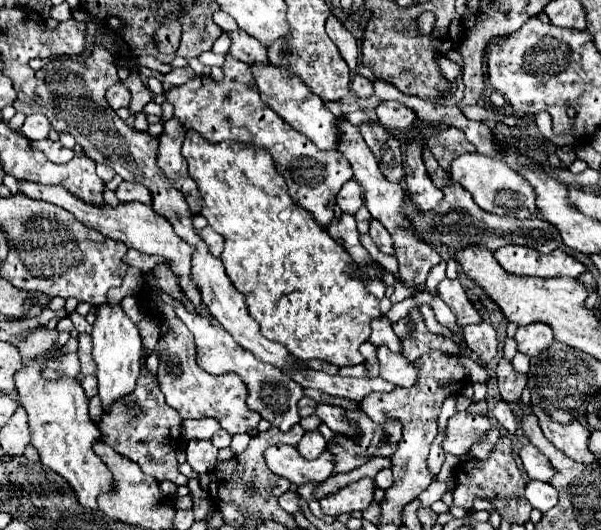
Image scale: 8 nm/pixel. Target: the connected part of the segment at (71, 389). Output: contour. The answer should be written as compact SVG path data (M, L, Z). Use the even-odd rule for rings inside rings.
M34 328L24 332L28 338L18 346L22 354L22 370L16 372L16 388L20 394L20 402L28 414L28 426L32 432L32 446L36 448L40 462L52 468L58 476L62 476L70 488L76 492L80 506L98 510L96 498L100 494L108 494L114 490L114 478L104 462L96 456L94 444L100 440L100 430L88 416L88 398L82 386L76 380L58 380L48 382L42 380L42 368L50 358L62 356L60 350L52 350L58 332Z

